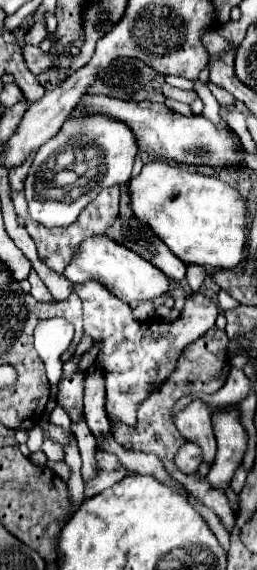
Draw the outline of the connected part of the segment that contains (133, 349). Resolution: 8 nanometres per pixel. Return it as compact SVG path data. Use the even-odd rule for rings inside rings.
M86 281L74 287L84 305L84 333L88 333L94 341L104 341L98 359L104 365L106 377L106 411L114 419L132 425L136 421L138 401L144 401L146 393L158 387L170 375L176 359L188 343L196 341L214 327L218 305L202 293L192 293L186 295L184 311L176 321L136 321L130 313L130 307L124 301L116 299L108 289L104 289L104 285Z

